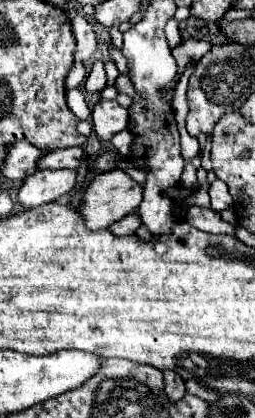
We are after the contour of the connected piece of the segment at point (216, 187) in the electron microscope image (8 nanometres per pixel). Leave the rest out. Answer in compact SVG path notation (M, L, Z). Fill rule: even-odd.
M215 179L211 183L209 197L211 197L211 209L217 211L217 213L221 213L221 211L225 211L225 209L229 209L233 205L233 199L229 195L229 187L221 179Z

